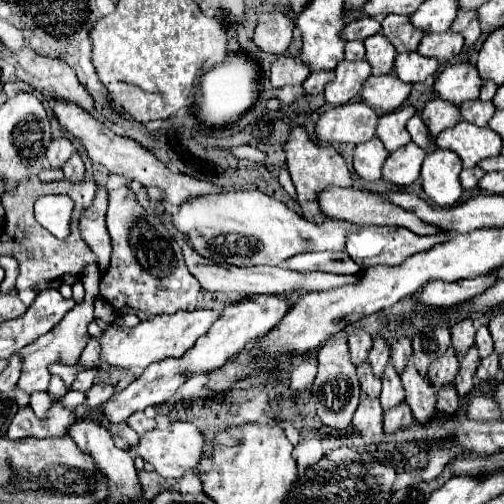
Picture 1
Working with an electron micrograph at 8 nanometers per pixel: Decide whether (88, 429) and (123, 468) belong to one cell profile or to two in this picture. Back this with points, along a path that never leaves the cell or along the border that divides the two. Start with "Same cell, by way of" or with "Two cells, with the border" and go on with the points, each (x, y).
Same cell, by way of (116, 463)

